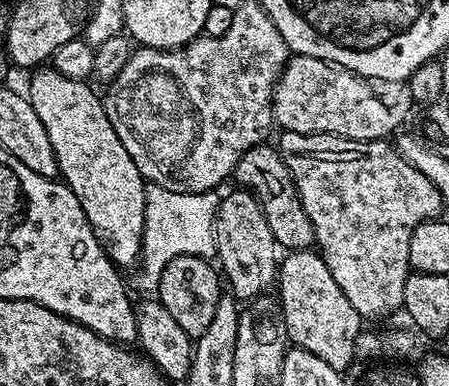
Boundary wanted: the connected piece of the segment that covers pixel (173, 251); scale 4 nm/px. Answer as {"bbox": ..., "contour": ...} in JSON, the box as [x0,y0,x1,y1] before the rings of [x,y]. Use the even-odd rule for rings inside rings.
{"bbox":[139,185,221,290],"contour":[[[147,185],[147,218],[143,228],[143,251],[139,285],[143,289],[158,290],[161,271],[181,255],[197,255],[208,259],[216,256],[215,212],[221,197],[218,192],[182,193],[169,191],[160,185]]]}

